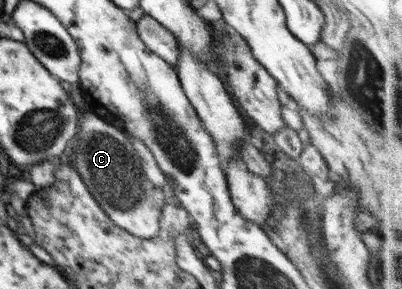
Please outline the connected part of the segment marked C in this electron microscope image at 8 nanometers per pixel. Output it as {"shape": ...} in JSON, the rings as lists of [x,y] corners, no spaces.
{"shape":[[[84,111],[83,116],[80,133],[76,135],[73,143],[76,155],[75,166],[88,191],[116,225],[139,238],[150,240],[156,237],[159,232],[159,217],[162,207],[165,206],[164,192],[161,188],[156,188],[143,174],[140,157],[124,131],[120,133],[116,126],[100,119],[92,111]]]}

